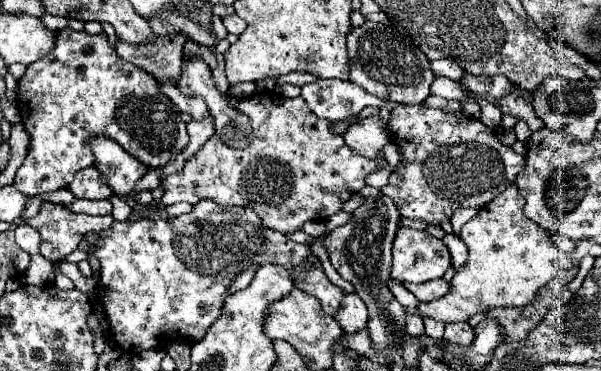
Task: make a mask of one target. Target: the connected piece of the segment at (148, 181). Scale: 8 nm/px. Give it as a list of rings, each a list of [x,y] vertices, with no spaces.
[[[149,170],[149,172],[135,184],[135,192],[155,190],[155,188],[159,186],[159,172],[161,172],[161,170]]]

